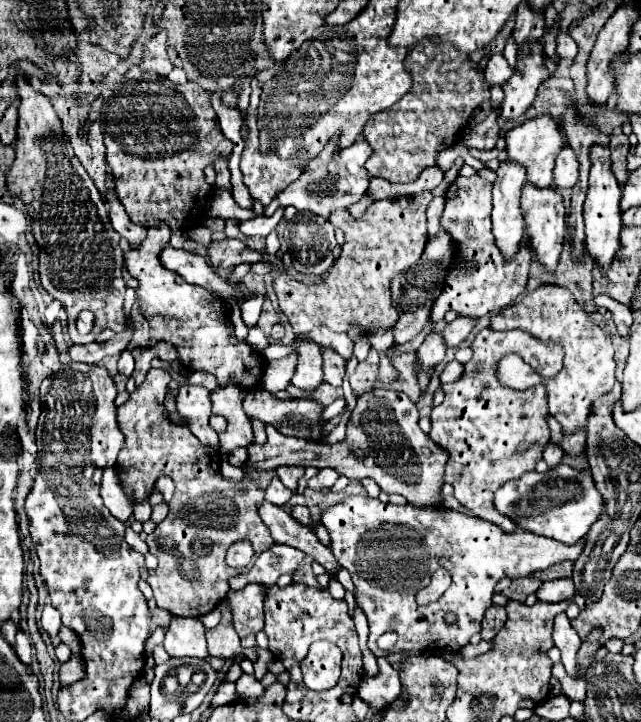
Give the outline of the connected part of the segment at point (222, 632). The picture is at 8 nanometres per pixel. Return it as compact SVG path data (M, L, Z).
M226 601L220 603L220 613L222 613L222 621L216 629L206 631L206 639L208 639L208 651L212 657L222 657L222 659L230 659L237 653L244 653L251 661L256 661L257 652L254 648L243 648L240 644L241 639L238 633L234 631L232 625L232 611L228 609Z

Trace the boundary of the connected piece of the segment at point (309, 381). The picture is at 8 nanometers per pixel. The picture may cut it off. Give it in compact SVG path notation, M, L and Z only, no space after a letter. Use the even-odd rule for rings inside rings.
M302 343L298 347L298 363L292 383L300 389L314 389L324 379L322 373L322 351L316 343Z

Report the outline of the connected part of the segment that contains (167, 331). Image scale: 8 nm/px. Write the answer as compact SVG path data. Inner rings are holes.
M154 225L148 227L146 239L138 247L124 249L124 267L138 281L136 297L140 305L140 313L150 323L150 333L158 341L174 343L180 355L180 363L188 371L208 371L216 375L220 385L240 385L254 387L262 379L262 369L254 369L254 351L246 343L238 343L236 337L230 335L230 325L226 325L226 301L208 293L200 285L186 283L180 275L164 269L160 263L162 249L170 245L170 227Z

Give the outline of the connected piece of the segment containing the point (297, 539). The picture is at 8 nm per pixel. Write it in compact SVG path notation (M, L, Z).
M262 501L258 505L258 515L266 521L266 525L268 525L272 537L276 539L276 543L290 545L290 547L296 547L296 549L312 555L314 561L318 561L330 575L336 577L336 573L340 571L340 565L334 561L332 551L326 545L322 545L318 541L318 537L308 527L300 525L282 507L270 505L268 501Z

